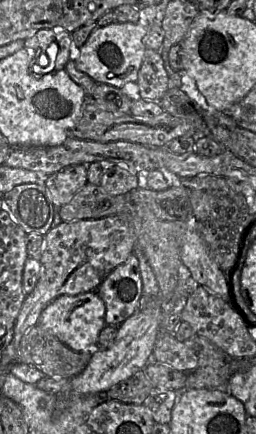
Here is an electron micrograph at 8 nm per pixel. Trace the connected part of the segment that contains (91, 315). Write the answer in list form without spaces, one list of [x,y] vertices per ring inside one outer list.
[[[96,292],[62,295],[42,311],[39,325],[75,352],[92,351],[99,333],[106,326],[105,312],[105,304]]]

